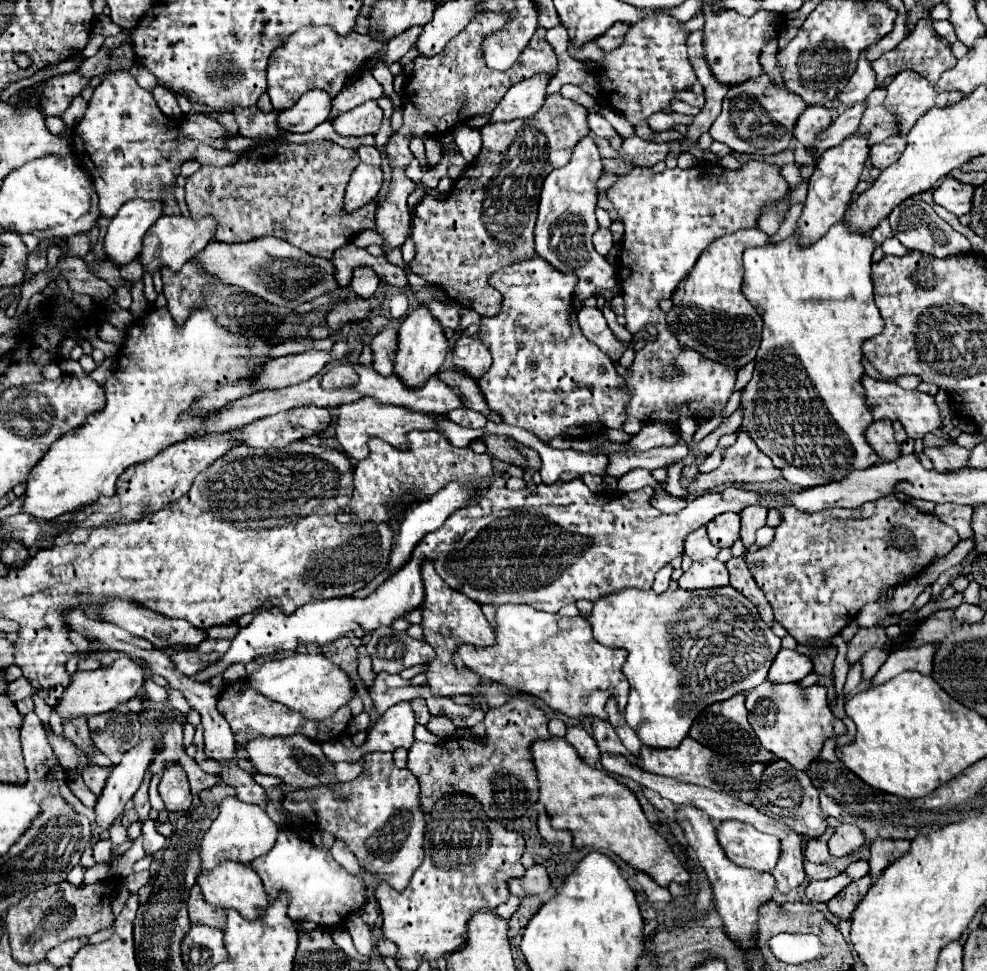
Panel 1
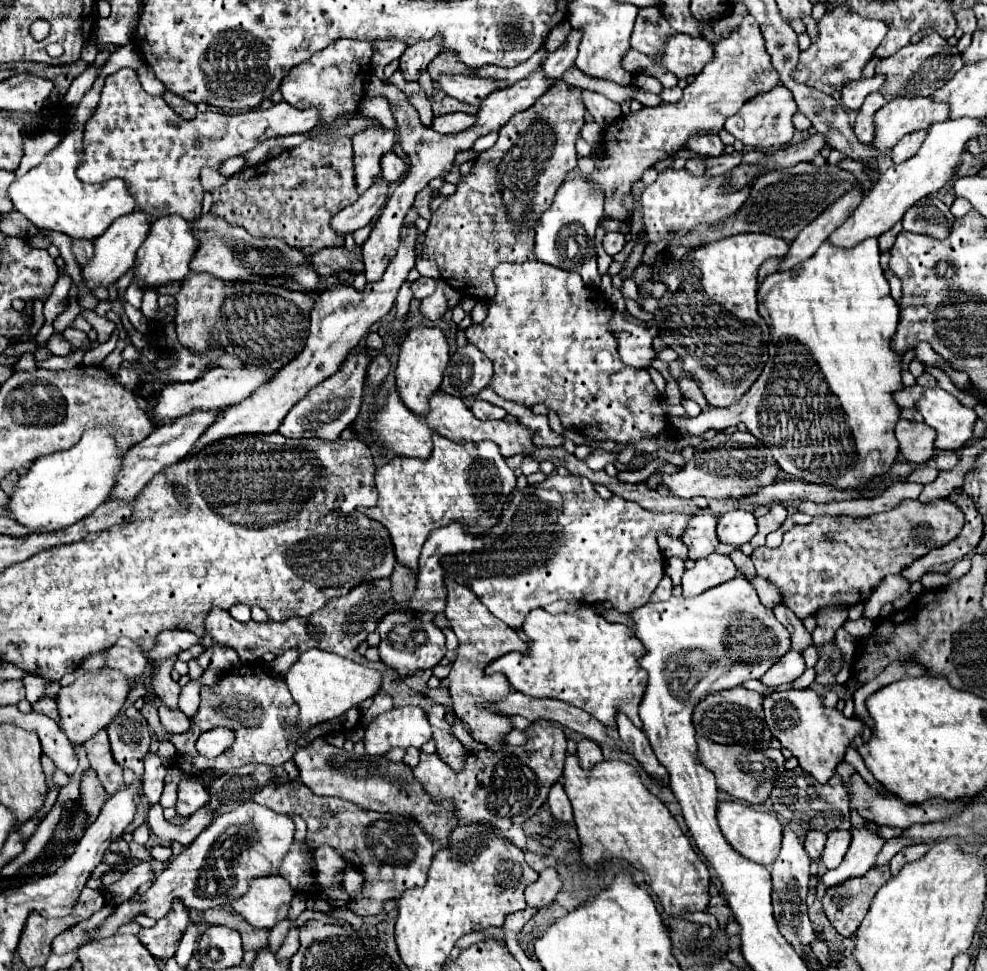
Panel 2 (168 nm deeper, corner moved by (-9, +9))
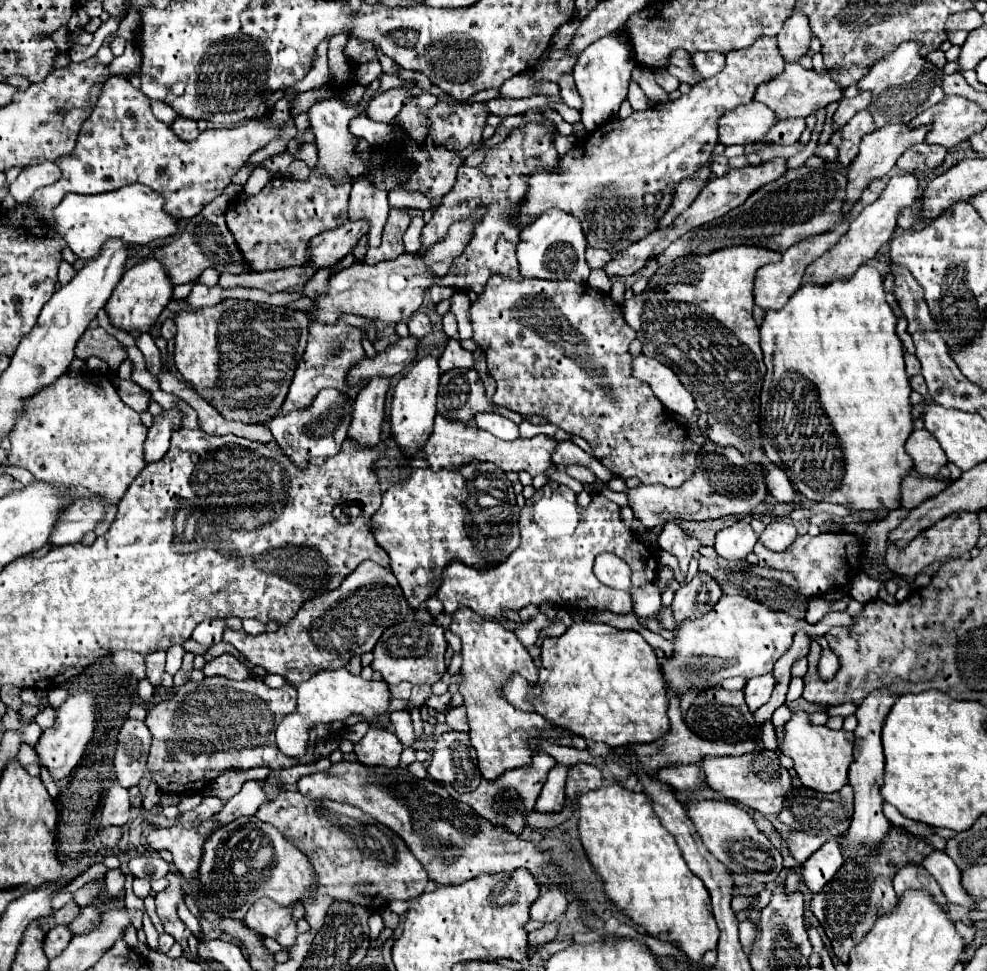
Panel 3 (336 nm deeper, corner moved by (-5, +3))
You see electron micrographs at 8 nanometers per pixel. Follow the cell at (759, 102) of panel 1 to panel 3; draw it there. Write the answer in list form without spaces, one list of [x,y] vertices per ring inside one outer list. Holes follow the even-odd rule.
[[[750,101],[720,117],[718,141],[724,145],[754,145],[764,141],[766,133],[778,123],[778,115],[770,107]]]

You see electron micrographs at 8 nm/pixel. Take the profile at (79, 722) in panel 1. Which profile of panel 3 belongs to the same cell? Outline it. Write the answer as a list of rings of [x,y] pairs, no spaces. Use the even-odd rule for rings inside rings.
[[[112,783],[106,789],[102,805],[102,825],[124,825],[130,821],[130,797],[128,791],[118,783]]]

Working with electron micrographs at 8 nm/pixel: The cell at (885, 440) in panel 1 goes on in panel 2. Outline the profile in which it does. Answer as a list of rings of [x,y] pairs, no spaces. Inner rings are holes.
[[[900,419],[896,425],[896,439],[900,443],[900,453],[910,463],[926,463],[934,457],[936,431],[926,423]]]

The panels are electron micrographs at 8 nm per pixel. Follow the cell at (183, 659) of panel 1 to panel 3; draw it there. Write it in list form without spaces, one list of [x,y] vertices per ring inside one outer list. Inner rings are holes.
[[[224,653],[212,661],[208,661],[204,665],[204,675],[206,677],[214,677],[214,675],[222,675],[228,679],[248,679],[250,671],[230,653]]]

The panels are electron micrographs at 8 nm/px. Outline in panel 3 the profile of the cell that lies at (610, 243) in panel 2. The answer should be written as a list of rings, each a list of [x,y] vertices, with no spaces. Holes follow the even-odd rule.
[[[592,247],[586,249],[586,261],[588,261],[590,269],[606,267],[608,261],[612,261],[612,259],[614,259],[614,253],[610,253],[610,251],[604,251],[604,249],[592,249]]]

